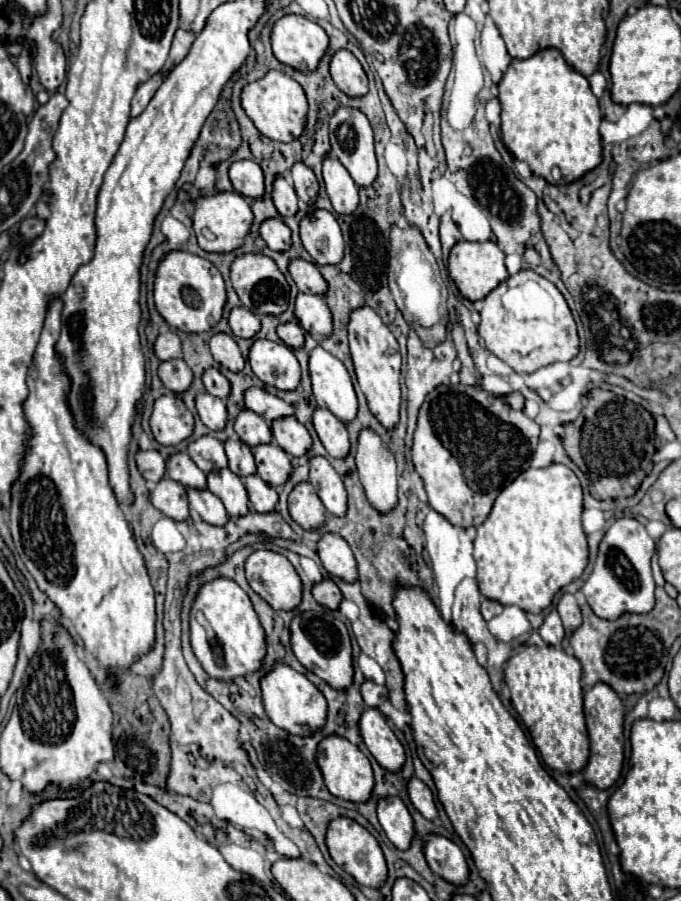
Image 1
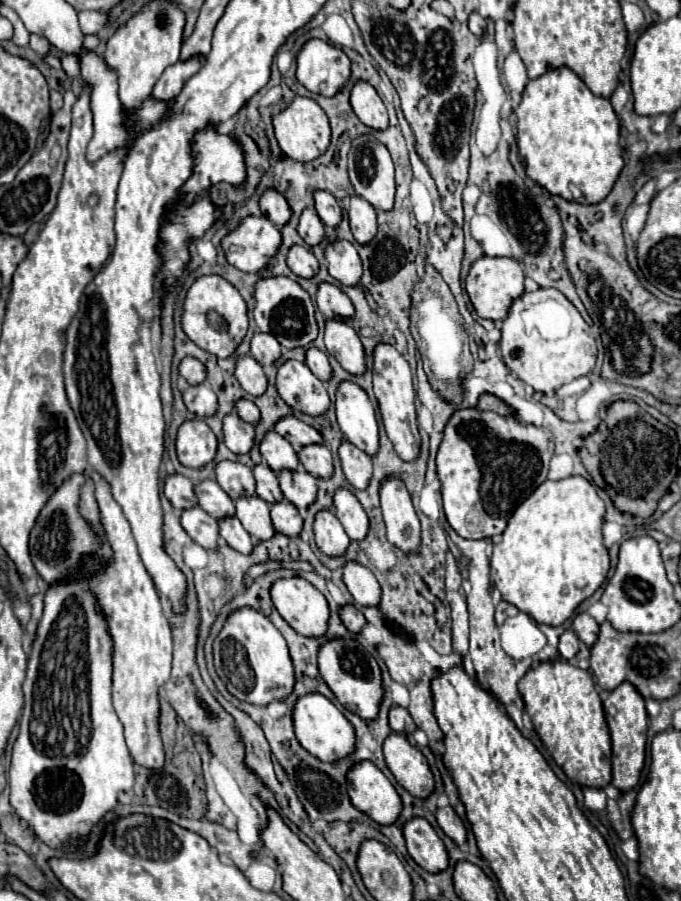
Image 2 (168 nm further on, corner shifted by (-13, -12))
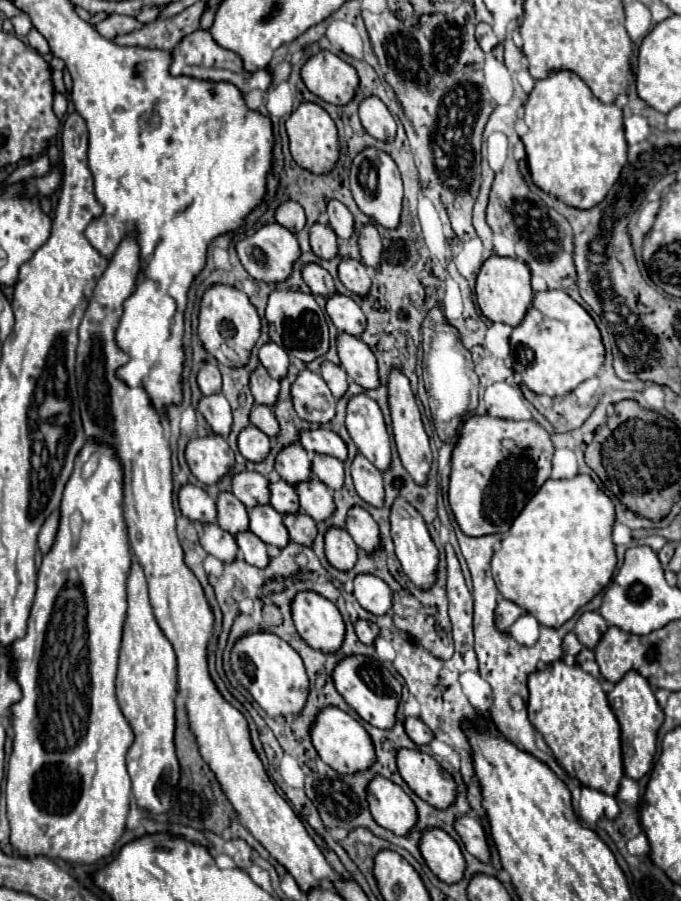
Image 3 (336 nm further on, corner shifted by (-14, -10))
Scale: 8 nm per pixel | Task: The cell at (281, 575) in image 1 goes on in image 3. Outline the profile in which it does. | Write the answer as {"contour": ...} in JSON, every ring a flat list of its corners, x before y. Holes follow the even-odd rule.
{"contour":[[303,591,291,603,293,623,303,641,323,653,335,653,345,639,345,623,339,609,325,597]]}

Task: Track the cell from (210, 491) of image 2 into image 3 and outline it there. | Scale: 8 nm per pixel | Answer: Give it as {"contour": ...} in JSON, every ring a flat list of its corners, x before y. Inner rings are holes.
{"contour":[[219,493,217,499,217,525,231,535,239,535,249,529,249,517,245,505,233,493]]}

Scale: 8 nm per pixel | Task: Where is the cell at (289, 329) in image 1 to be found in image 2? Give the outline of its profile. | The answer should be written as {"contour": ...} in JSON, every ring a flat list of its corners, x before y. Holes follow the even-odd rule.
{"contour":[[308,347,308,351,306,351,306,365,322,381,328,381,330,375,332,375,332,369,330,369,330,363,328,363,326,355,320,349,316,349,316,347]]}

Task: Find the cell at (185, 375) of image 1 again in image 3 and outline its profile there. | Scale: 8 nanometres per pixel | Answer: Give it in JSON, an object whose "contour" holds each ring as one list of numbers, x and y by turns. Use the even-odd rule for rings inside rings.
{"contour":[[215,393,211,397,203,397,199,403,199,411,203,413,203,417,207,419,207,423,211,425,211,429,217,435,227,437,231,433,231,423,233,423,231,407,221,393]]}

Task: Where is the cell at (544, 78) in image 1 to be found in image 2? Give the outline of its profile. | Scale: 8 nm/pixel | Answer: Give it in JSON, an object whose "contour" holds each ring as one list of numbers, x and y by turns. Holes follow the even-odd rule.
{"contour":[[568,67,550,69,530,79,516,107,518,153,526,175,552,195,580,204,602,201,624,167,620,121,608,99,592,95]]}

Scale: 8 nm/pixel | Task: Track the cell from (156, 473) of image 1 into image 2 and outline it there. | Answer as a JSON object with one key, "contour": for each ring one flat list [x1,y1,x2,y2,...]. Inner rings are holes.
{"contour":[[168,475,164,481,164,495,176,511,196,505,194,503,194,485,184,475]]}

